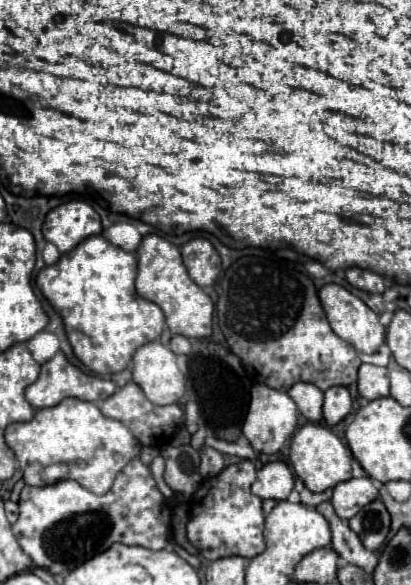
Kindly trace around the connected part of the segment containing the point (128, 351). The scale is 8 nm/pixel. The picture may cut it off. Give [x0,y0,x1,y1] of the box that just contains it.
[36,234,164,374]

